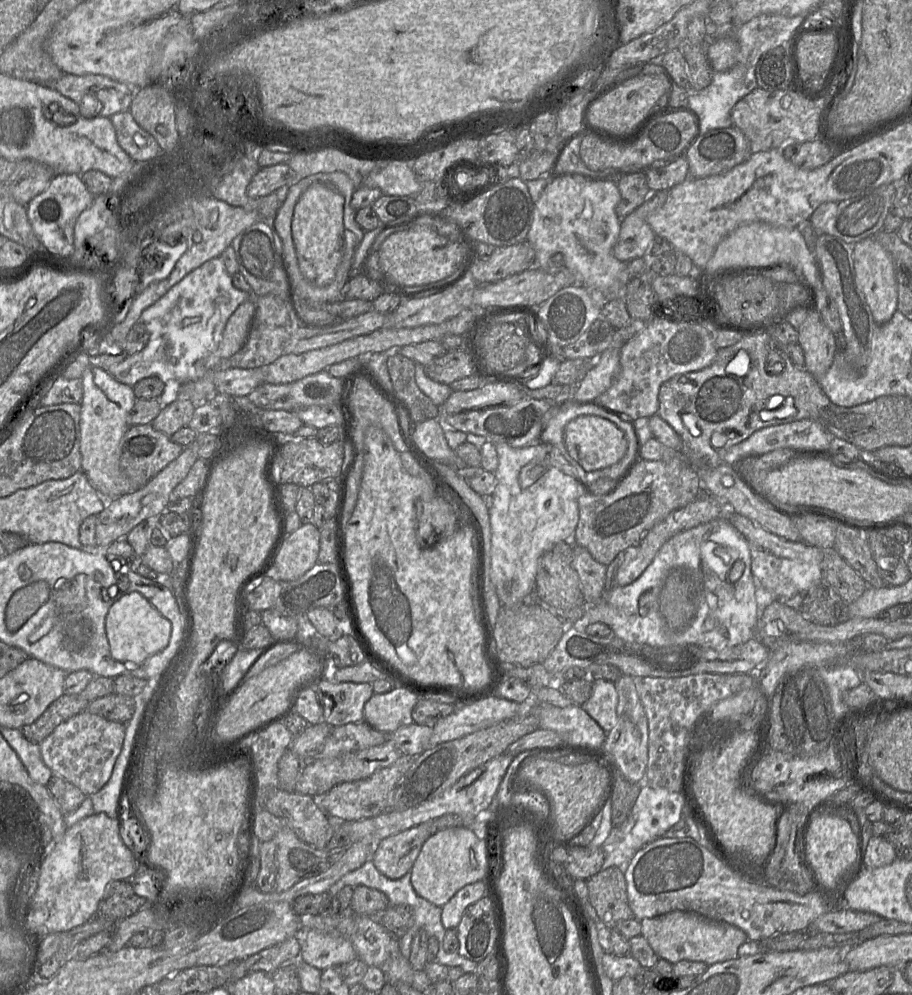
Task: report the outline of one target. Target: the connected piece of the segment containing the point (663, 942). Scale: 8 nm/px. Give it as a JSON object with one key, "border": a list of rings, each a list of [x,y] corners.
{"border":[[[672,911],[641,921],[641,935],[659,958],[672,964],[681,960],[701,961],[708,965],[736,959],[738,948],[748,940],[740,928],[723,921],[710,919],[693,911]]]}

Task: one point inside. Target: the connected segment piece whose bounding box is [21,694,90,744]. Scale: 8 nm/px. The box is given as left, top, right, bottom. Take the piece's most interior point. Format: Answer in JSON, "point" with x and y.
{"point":[66,706]}

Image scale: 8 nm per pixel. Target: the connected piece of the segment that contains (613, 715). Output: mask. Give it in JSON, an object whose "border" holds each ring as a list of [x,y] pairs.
{"border":[[[594,680],[592,693],[581,707],[607,733],[617,723],[618,694],[613,682]]]}

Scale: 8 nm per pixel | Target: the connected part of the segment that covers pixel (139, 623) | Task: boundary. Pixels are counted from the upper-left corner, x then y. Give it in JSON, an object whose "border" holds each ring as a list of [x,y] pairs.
{"border":[[[131,592],[116,601],[106,616],[106,635],[111,656],[119,661],[141,664],[169,643],[171,623],[143,595]]]}

